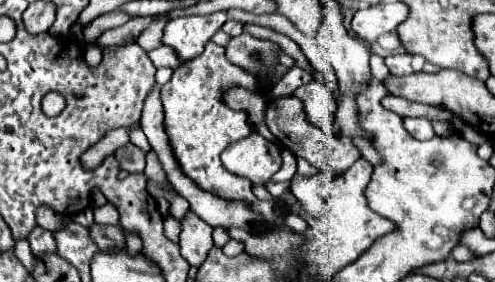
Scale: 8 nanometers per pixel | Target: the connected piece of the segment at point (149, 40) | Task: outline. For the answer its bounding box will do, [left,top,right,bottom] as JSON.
[137,19,167,51]

